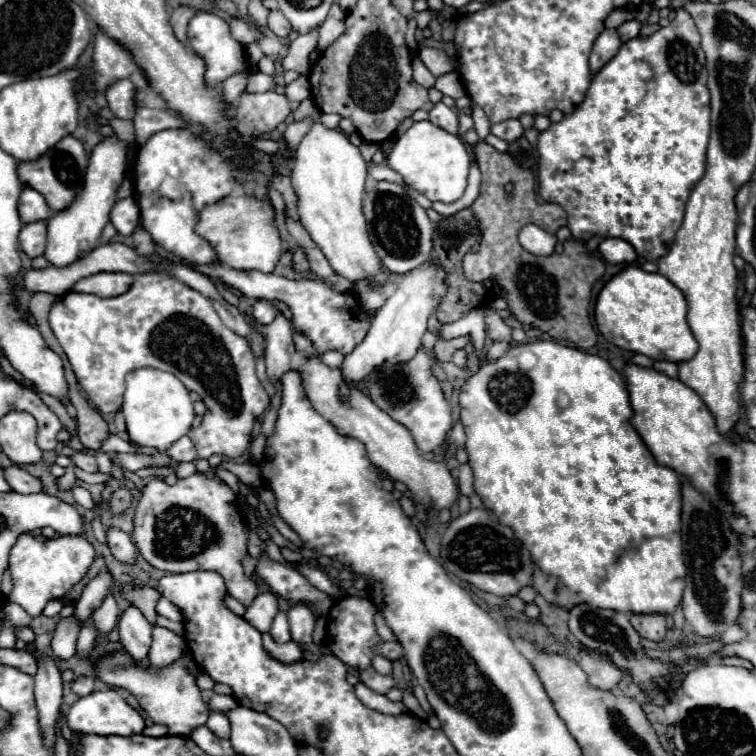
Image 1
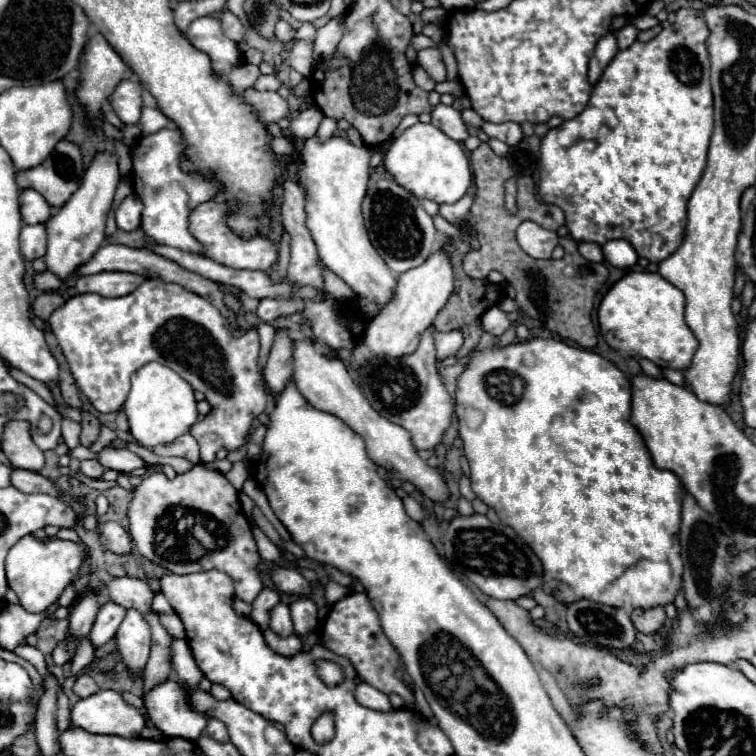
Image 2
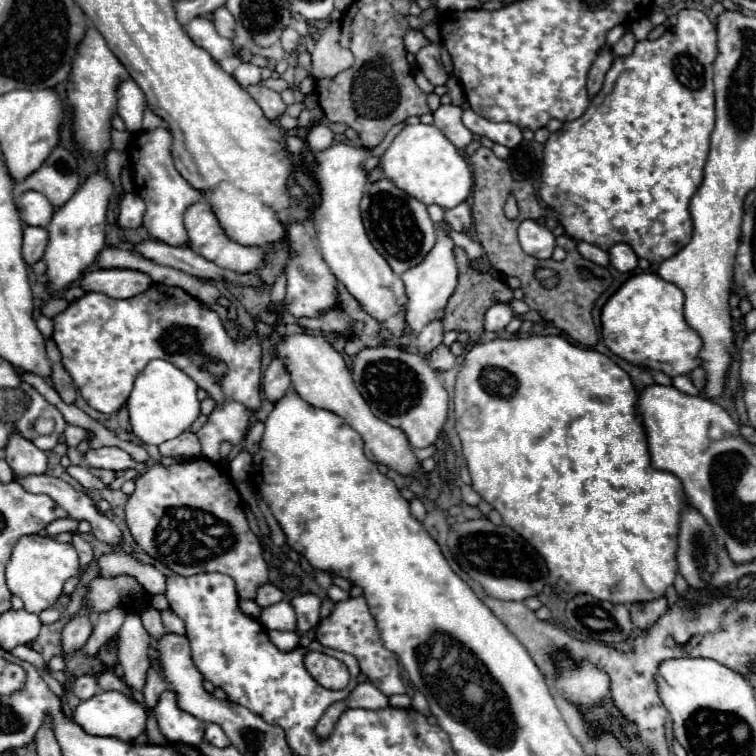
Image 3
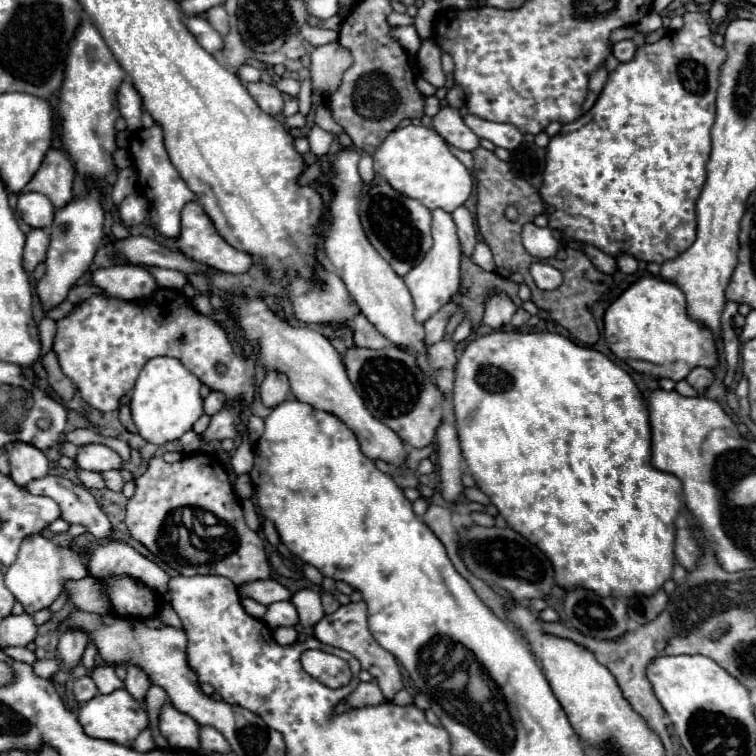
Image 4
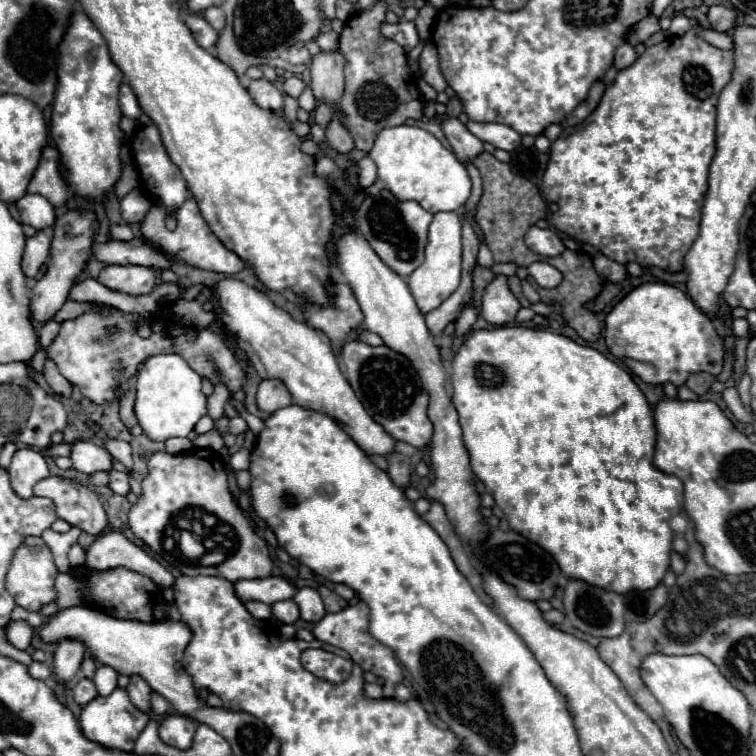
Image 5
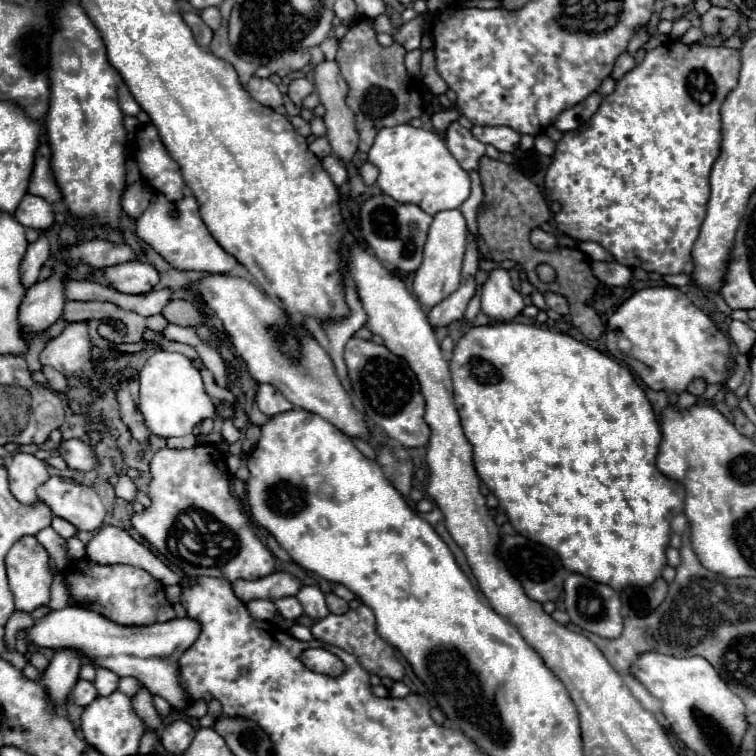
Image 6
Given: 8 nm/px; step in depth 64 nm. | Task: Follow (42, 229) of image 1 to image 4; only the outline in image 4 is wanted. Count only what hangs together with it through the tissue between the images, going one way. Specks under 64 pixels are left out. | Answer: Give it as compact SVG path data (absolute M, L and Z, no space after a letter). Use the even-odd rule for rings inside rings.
M32 228L26 234L26 246L24 246L24 268L28 272L32 272L36 268L36 264L40 264L46 256L50 244L50 236L46 230L42 228Z

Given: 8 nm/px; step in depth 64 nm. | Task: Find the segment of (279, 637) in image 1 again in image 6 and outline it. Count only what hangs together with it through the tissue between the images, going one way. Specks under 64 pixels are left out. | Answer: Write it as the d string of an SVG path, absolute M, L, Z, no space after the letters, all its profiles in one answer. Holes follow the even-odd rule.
M280 598L280 600L274 600L274 606L276 606L276 610L282 614L282 618L286 618L286 620L296 620L296 618L300 618L302 616L302 606L300 606L300 602L296 600L296 598Z

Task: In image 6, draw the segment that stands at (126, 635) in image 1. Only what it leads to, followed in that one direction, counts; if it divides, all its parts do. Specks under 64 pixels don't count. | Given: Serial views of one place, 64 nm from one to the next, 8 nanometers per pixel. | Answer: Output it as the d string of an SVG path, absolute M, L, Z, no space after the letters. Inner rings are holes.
M140 686L138 692L132 696L132 706L136 710L136 714L144 720L146 728L152 728L152 730L160 730L162 728L162 722L160 722L160 716L152 704L152 694Z

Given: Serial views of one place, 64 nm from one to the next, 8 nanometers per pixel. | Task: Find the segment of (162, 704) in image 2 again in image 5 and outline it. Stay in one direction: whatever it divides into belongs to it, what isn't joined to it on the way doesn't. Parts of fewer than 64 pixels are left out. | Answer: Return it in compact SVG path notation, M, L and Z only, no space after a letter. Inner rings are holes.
M168 714L160 722L158 732L160 732L162 742L166 742L168 746L174 746L178 750L188 750L188 748L192 748L196 728L198 728L198 724L192 718L180 716L180 714Z

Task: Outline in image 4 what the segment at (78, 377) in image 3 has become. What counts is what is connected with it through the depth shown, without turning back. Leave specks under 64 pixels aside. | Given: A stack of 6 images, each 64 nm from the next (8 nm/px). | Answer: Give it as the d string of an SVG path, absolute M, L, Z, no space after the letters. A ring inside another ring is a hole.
M158 288L148 300L138 302L94 294L76 304L74 310L56 324L54 352L58 354L64 374L92 408L100 412L118 410L144 364L156 356L170 356L180 360L202 384L226 398L224 408L212 416L200 438L204 442L220 442L238 436L236 420L240 410L244 404L252 404L256 394L256 360L236 354L224 328L212 316L200 314L182 290Z

